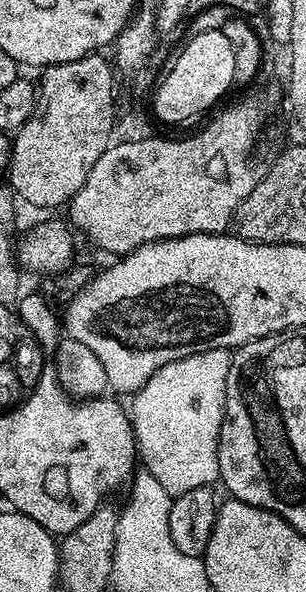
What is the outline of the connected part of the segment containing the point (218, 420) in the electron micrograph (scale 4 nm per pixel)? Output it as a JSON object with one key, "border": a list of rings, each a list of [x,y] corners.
{"border":[[[227,349],[204,350],[176,362],[168,362],[138,392],[133,393],[131,404],[128,404],[128,415],[134,425],[136,452],[144,463],[145,471],[151,472],[170,492],[171,497],[213,485],[219,479],[218,473],[218,435],[222,428],[225,414],[226,381],[230,376],[229,366],[232,356]]]}

